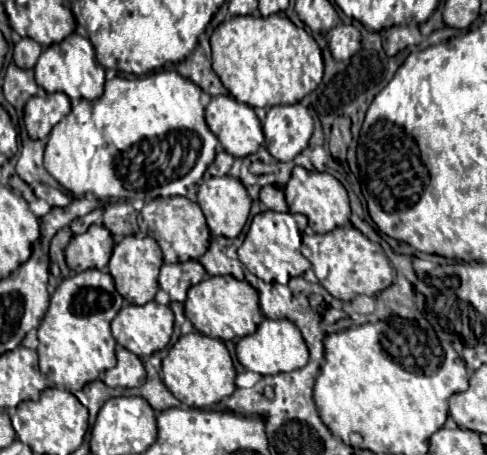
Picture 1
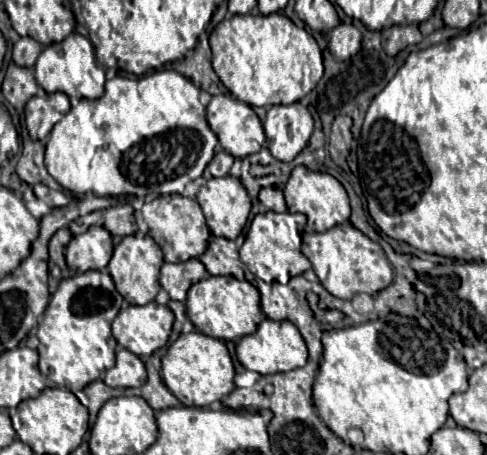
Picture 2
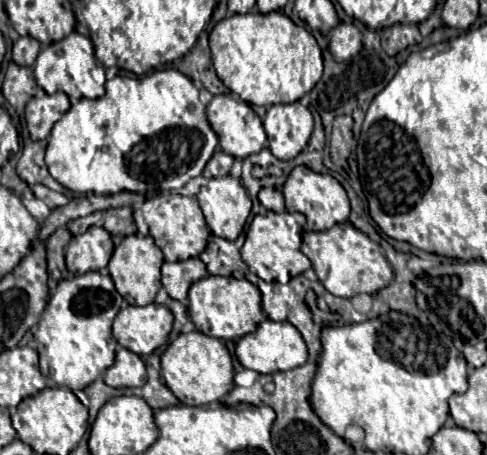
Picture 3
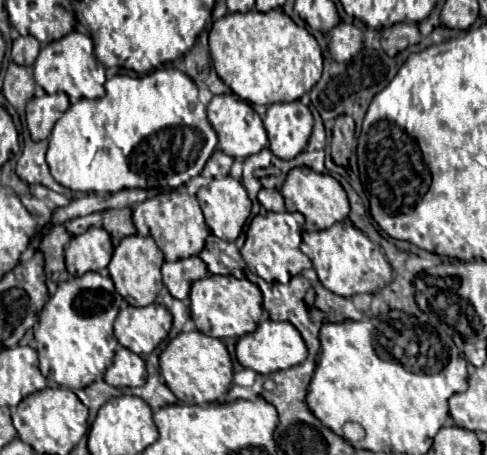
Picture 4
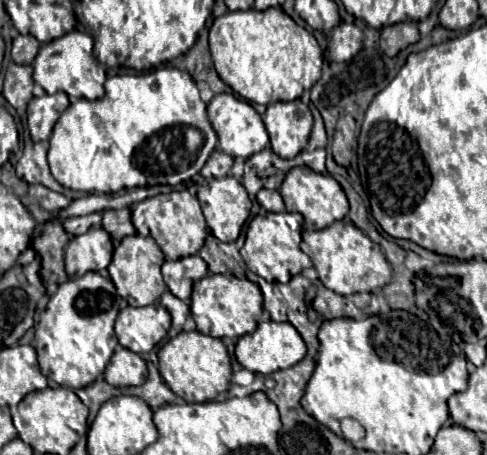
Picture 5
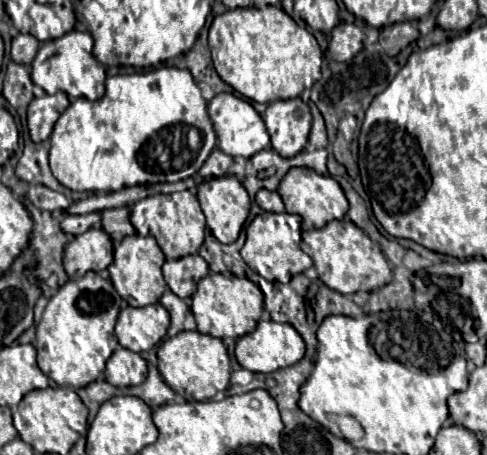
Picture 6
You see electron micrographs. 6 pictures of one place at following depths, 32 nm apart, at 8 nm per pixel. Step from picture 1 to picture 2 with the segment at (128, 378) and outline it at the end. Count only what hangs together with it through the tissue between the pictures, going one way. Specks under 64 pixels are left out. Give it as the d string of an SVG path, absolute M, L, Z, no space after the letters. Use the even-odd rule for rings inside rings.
M126 348L116 350L116 364L104 374L104 384L112 388L142 386L146 380L146 368L142 360Z

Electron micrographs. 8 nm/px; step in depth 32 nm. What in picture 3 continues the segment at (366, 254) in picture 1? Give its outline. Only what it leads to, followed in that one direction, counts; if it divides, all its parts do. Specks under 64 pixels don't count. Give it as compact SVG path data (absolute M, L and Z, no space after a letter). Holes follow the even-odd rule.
M342 222L324 232L303 232L301 251L310 258L314 272L328 292L340 298L352 298L354 294L376 294L392 282L392 268L382 252L382 246L372 242L364 232L350 222Z

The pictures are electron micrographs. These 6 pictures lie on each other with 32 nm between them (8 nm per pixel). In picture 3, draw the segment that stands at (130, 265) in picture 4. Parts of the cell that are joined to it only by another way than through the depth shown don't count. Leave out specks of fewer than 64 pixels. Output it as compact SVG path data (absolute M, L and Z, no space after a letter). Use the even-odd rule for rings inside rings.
M126 236L114 250L112 260L108 264L110 276L116 284L116 290L120 292L120 296L124 296L124 300L128 300L134 306L146 306L152 304L158 290L162 288L160 282L160 266L162 266L164 258L160 248L154 244L154 240L150 236Z

